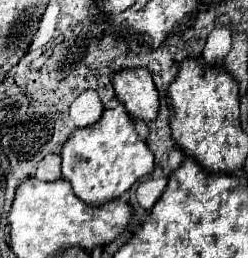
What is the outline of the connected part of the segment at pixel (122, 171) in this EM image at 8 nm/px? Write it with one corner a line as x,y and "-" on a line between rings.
120,104
114,110
104,110
100,122
78,128
62,148
62,176
70,180
74,194
90,206
102,206
120,198
136,180
142,180
154,170
154,156
136,134
134,120

